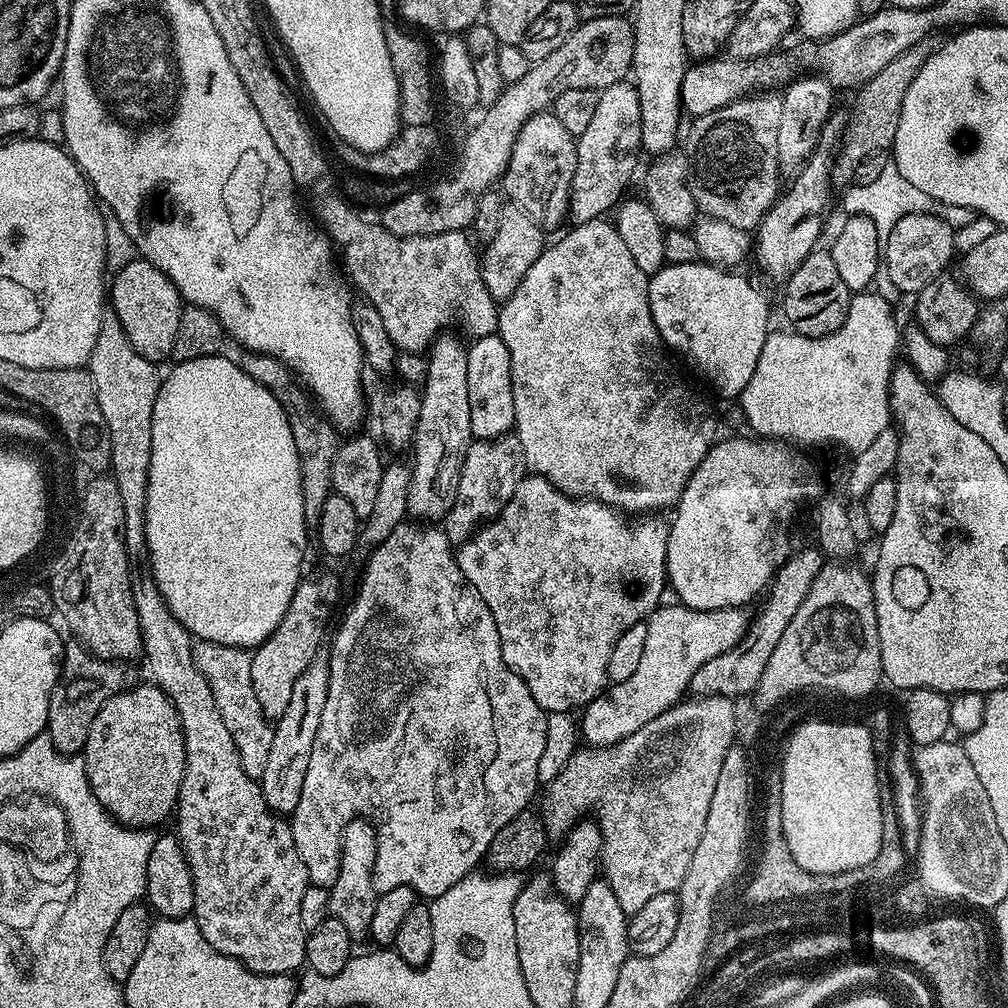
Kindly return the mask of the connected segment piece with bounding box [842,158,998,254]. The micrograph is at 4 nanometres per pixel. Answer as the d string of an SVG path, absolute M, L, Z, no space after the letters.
M891 158L885 160L886 162L881 166L878 174L868 184L849 185L843 191L845 194L842 200L847 215L870 217L882 240L888 238L891 230L897 225L899 218L912 213L930 213L940 216L949 225L956 228L954 232L954 248L960 254L968 252L974 246L978 246L978 242L983 242L986 238L990 238L990 234L994 234L998 230L998 225L993 220L979 214L972 216L968 207L937 203L928 194L918 189L918 186L911 185L906 178L903 178L895 160Z

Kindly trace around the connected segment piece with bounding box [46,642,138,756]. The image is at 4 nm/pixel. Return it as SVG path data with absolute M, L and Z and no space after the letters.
M79 642L65 643L59 683L50 694L46 729L47 736L61 754L75 756L83 753L90 722L94 722L98 710L102 710L102 706L111 696L117 696L125 688L136 687L138 677L132 667L128 662L99 660Z

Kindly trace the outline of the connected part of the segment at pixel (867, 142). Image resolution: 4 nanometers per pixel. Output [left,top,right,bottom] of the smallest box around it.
[832,39,936,187]

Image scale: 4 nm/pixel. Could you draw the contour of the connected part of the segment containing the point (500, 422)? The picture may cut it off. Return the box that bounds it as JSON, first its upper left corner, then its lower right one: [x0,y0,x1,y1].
[466,334,515,440]

